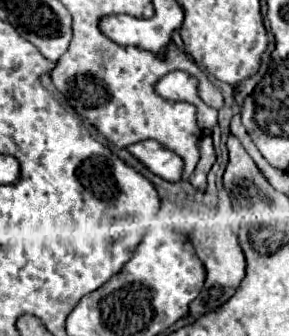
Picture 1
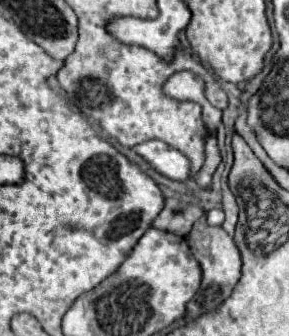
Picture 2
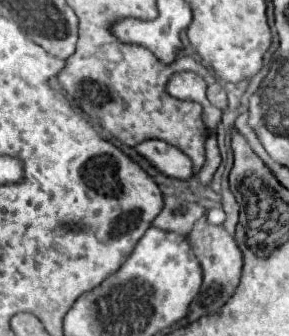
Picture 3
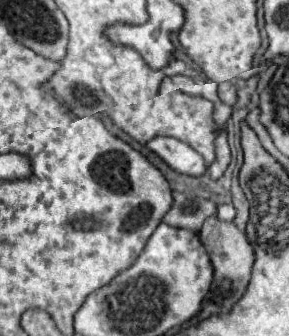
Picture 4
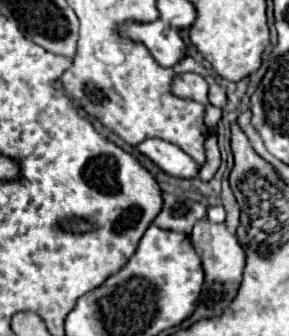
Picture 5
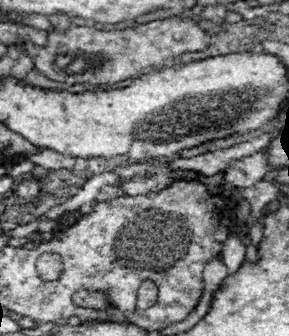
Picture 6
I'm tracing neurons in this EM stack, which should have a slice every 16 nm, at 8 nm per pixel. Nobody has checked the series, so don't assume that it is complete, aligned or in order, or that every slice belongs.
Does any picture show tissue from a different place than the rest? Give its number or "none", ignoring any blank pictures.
6

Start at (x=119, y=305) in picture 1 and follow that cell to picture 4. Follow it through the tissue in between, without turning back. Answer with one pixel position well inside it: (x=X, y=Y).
(x=177, y=271)

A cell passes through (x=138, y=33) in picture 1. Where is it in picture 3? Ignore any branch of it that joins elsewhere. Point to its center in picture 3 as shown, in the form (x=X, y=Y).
(x=162, y=36)

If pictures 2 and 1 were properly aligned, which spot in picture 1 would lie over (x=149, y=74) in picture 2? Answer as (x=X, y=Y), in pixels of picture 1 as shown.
(x=144, y=74)

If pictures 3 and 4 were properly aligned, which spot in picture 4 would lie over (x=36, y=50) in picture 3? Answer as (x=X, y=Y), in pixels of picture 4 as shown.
(x=26, y=53)

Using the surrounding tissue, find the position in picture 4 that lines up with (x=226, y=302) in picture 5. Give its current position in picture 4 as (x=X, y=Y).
(x=236, y=299)

